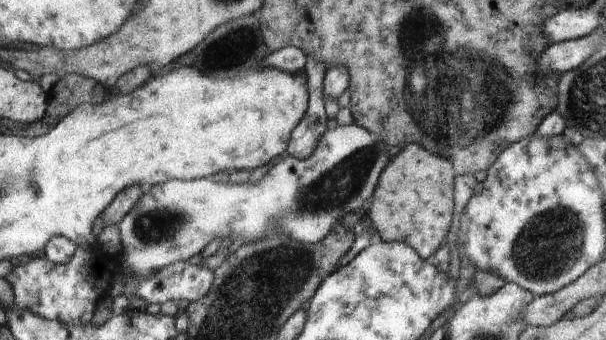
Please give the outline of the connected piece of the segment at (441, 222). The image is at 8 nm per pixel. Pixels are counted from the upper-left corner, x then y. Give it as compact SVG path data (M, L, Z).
M418 144L402 148L387 164L368 211L377 238L384 242L408 244L423 260L427 260L436 249L440 250L452 221L454 171L450 160Z

